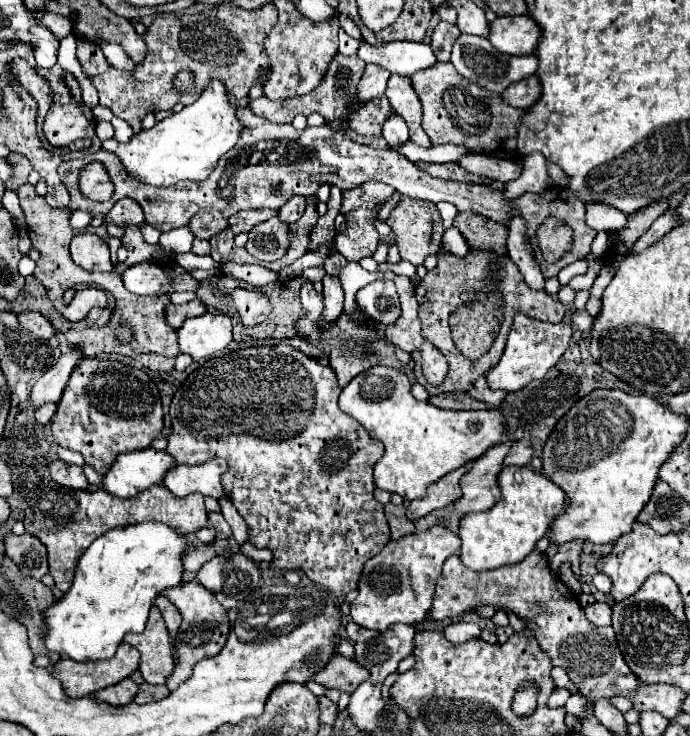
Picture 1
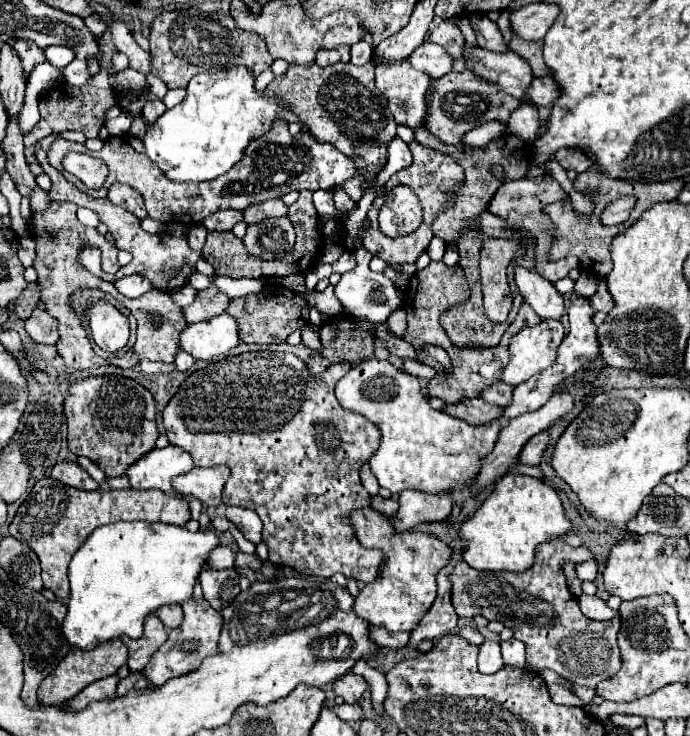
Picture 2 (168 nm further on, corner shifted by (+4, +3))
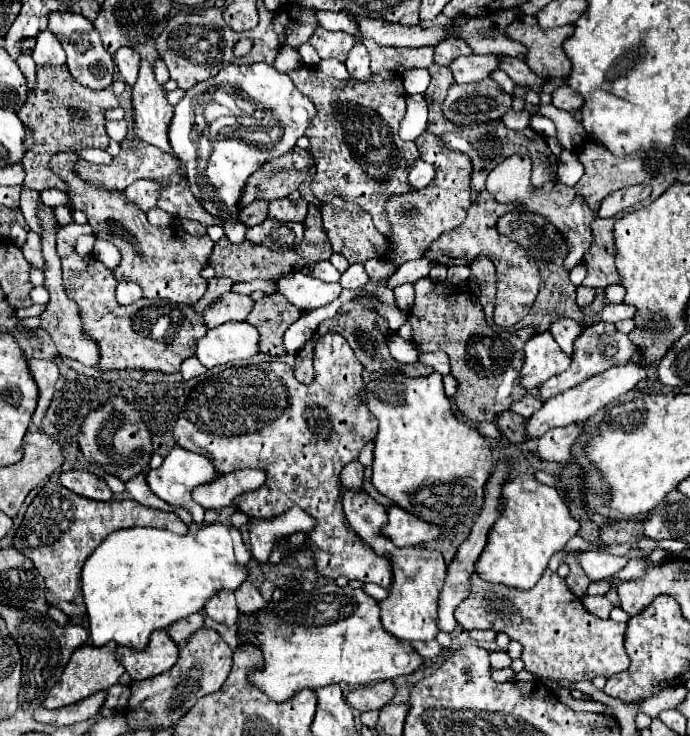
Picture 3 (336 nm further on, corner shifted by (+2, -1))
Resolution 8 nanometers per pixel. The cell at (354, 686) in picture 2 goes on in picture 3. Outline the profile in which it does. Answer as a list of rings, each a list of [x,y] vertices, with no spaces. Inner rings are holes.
[[[384,681],[384,683],[374,683],[374,685],[366,685],[366,687],[350,691],[346,701],[356,711],[364,713],[364,711],[380,711],[384,705],[390,703],[394,695],[396,695],[394,683]]]

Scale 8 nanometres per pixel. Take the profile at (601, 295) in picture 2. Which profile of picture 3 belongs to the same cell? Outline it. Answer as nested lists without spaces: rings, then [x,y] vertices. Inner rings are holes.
[[[626,303],[606,305],[602,309],[602,319],[604,321],[610,321],[610,323],[616,323],[616,321],[622,321],[622,319],[632,319],[634,315],[636,315],[636,307],[626,305]]]

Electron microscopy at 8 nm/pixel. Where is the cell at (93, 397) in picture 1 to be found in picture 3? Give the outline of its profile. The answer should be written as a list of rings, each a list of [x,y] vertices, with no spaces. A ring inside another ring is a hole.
[[[112,397],[100,409],[92,411],[86,417],[78,435],[78,443],[88,463],[100,465],[108,475],[114,475],[124,483],[138,475],[140,471],[144,471],[152,457],[150,433],[146,431],[138,411],[134,411],[132,405],[126,403],[122,397]]]

